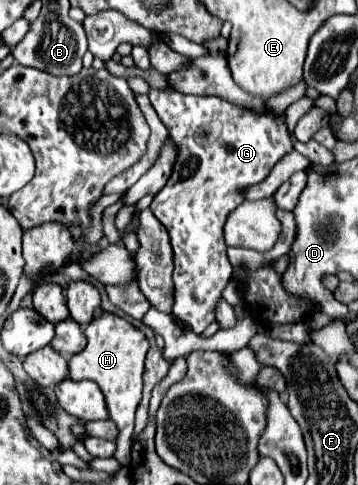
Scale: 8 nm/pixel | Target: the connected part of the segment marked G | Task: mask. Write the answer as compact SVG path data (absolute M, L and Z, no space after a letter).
M150 89L148 97L160 121L166 125L170 139L178 145L174 171L168 183L154 195L150 205L152 213L166 227L174 249L174 317L192 327L194 333L202 333L216 319L216 307L220 303L222 289L232 277L232 265L226 255L228 245L222 231L224 219L236 205L244 201L240 195L242 189L260 183L270 173L270 167L274 167L282 155L292 151L292 143L284 119L274 113L258 115L242 107L234 107L232 103L226 103L216 96L185 95L172 89Z

